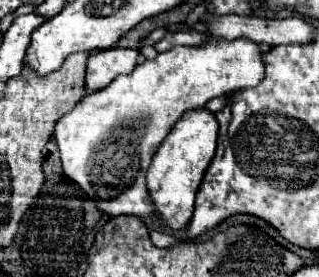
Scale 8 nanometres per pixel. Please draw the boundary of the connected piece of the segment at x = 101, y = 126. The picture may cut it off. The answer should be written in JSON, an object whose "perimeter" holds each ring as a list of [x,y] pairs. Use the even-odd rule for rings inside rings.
{"perimeter":[[[209,36],[209,42],[201,48],[185,48],[185,46],[175,46],[167,52],[161,52],[155,60],[145,60],[143,64],[139,64],[131,74],[127,76],[117,76],[107,88],[103,90],[97,90],[89,96],[85,96],[69,114],[65,114],[57,126],[55,126],[55,142],[59,146],[59,152],[61,152],[61,162],[63,162],[63,170],[65,174],[77,182],[85,192],[87,196],[91,198],[93,194],[93,200],[95,204],[101,208],[101,212],[109,214],[109,216],[121,216],[121,214],[135,214],[135,216],[151,216],[155,212],[155,206],[151,204],[149,200],[149,192],[147,192],[147,186],[145,186],[145,172],[151,164],[151,158],[153,154],[157,152],[157,148],[161,146],[161,142],[165,140],[165,136],[171,132],[171,128],[175,126],[175,122],[189,110],[197,110],[197,108],[203,108],[211,98],[215,96],[223,96],[223,94],[231,94],[231,92],[237,92],[237,90],[243,90],[243,88],[251,88],[251,86],[257,86],[265,76],[265,66],[261,62],[261,52],[259,52],[259,44],[257,42],[251,42],[251,40],[245,40],[245,38],[239,38],[239,40],[233,40],[233,42],[227,42],[227,40],[221,40],[217,42],[217,38]]]}

